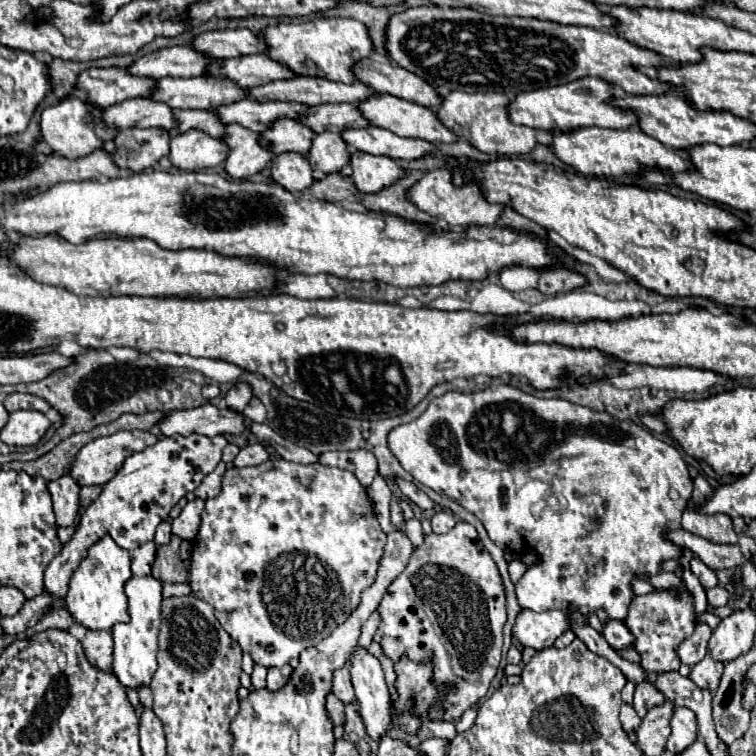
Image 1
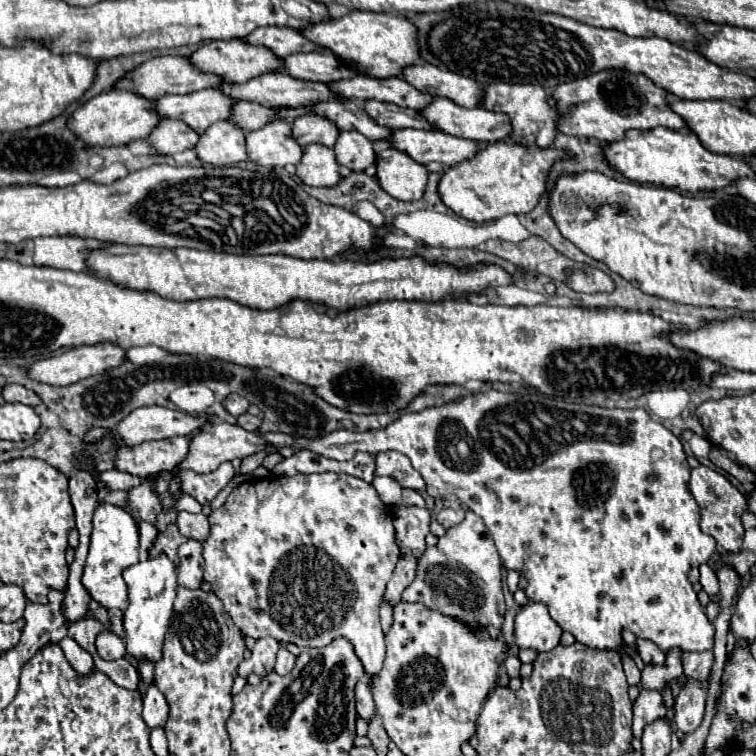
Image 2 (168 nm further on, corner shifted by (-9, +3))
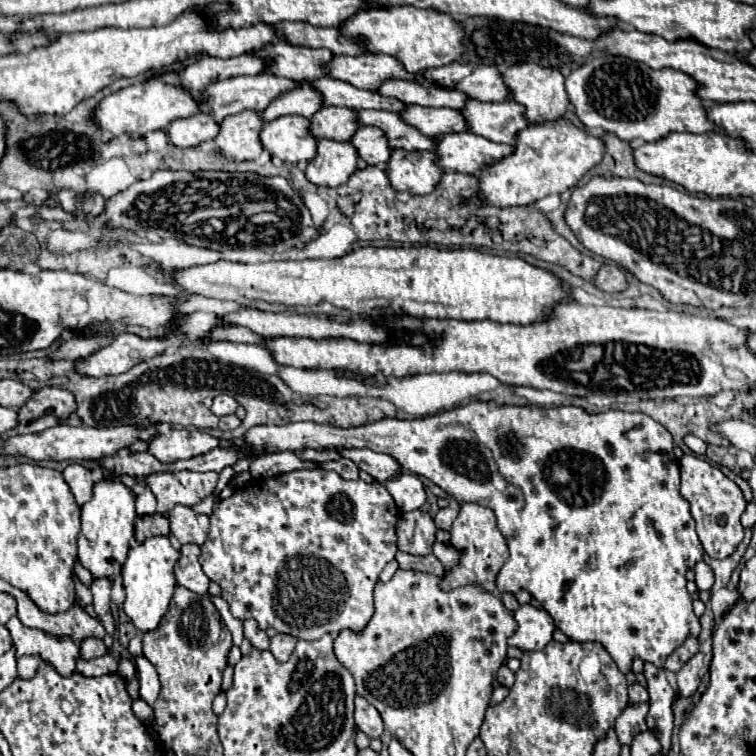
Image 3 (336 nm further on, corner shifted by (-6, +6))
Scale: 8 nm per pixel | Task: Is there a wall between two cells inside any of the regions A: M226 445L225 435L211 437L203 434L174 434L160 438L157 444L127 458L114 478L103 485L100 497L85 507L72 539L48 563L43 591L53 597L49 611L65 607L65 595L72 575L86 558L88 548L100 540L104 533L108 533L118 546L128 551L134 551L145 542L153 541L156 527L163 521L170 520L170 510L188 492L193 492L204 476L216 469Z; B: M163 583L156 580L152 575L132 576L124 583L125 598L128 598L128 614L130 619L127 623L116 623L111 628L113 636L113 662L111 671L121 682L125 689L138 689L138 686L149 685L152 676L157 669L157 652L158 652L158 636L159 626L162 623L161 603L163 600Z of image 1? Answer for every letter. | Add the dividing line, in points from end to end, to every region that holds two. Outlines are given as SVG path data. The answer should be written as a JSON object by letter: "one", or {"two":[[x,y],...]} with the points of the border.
{"A":"one","B":"one"}

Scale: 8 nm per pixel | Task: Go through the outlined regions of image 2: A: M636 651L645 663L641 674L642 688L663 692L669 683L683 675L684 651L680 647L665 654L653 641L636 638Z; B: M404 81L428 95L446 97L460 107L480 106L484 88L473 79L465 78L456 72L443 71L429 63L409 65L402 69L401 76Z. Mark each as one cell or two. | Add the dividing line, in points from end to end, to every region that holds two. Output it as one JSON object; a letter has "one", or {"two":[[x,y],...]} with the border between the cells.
{"A":{"two":[[665,654],[662,663],[645,664]]},"B":"one"}

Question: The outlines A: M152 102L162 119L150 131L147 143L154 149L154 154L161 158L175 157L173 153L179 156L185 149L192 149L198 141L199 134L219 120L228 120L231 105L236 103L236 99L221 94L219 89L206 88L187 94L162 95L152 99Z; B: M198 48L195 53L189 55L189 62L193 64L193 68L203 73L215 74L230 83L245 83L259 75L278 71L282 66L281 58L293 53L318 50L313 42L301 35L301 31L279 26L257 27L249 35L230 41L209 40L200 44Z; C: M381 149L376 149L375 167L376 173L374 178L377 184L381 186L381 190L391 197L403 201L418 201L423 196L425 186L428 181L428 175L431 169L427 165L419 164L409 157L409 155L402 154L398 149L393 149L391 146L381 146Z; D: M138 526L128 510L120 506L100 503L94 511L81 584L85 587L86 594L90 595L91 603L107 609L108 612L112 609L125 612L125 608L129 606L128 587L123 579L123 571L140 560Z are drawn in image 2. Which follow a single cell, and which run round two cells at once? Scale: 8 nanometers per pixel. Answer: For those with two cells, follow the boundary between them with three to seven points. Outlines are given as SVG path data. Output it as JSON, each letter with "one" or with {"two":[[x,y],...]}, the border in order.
{"A":{"two":[[162,118],[177,118],[186,122],[198,134]]},"B":{"two":[[240,40],[255,46],[264,46],[280,58]]},"C":"one","D":"one"}

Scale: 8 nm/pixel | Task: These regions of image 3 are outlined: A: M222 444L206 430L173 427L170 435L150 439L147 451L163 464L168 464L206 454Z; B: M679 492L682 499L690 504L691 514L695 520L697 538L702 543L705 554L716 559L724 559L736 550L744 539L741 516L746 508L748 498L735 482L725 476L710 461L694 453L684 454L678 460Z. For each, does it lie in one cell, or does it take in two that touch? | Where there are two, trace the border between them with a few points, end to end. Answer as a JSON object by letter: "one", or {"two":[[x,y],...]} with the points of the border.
{"A":"one","B":"one"}

